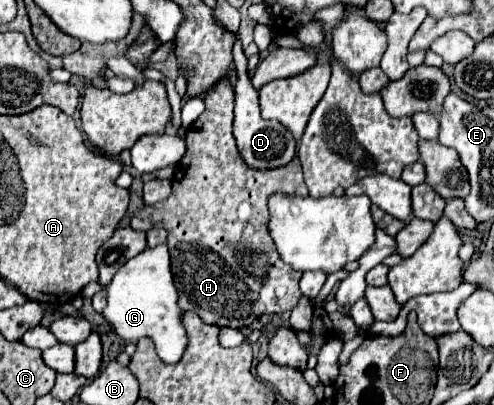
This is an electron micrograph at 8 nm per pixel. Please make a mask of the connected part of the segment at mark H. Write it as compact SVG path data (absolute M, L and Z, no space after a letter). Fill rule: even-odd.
M224 78L212 92L204 98L206 110L186 132L186 154L176 168L172 180L172 194L154 206L144 206L138 210L130 226L134 230L146 232L152 226L162 226L168 232L168 248L172 256L172 274L176 288L180 292L180 306L184 310L196 312L204 322L216 324L220 328L248 328L262 314L282 314L290 312L300 300L300 272L284 264L276 252L274 240L268 232L268 198L280 190L288 196L308 196L300 160L294 158L284 168L274 170L252 170L244 164L238 154L234 134L232 134L232 110L234 110L234 88Z

